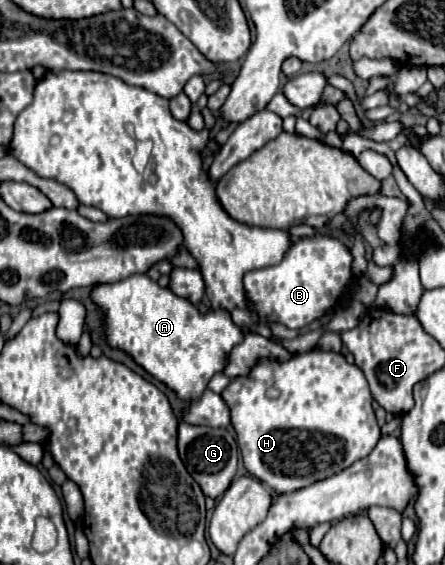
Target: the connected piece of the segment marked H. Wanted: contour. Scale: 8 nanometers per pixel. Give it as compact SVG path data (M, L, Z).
M313 348L303 354L293 354L285 362L275 358L259 358L249 374L235 376L221 396L229 406L231 424L237 432L237 442L247 472L281 494L305 488L345 470L355 460L365 458L381 438L371 406L373 396L365 374L359 366L349 364L337 352Z

